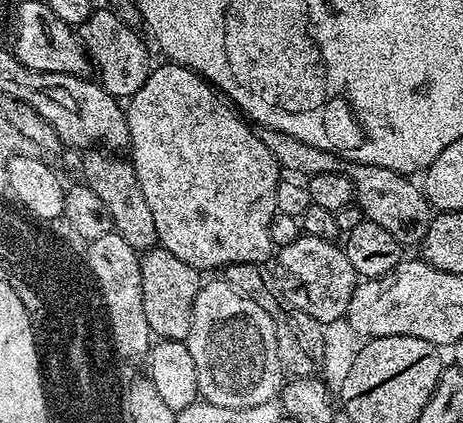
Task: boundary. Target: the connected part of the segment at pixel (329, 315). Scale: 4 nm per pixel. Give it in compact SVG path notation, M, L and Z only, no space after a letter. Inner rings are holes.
M303 235L296 239L296 243L288 243L288 247L278 249L276 261L277 257L276 285L289 308L304 311L304 315L312 315L312 319L323 323L341 322L345 318L356 284L356 274L341 244Z

